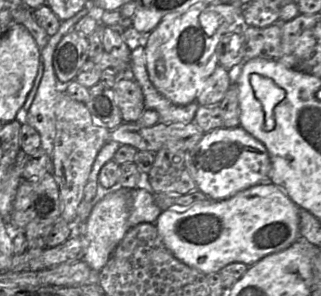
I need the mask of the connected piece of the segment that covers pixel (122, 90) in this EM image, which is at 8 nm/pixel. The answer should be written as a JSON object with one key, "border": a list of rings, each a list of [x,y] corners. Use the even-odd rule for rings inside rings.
{"border":[[[124,77],[118,80],[113,90],[117,96],[123,122],[137,122],[146,109],[140,86],[132,77]]]}

